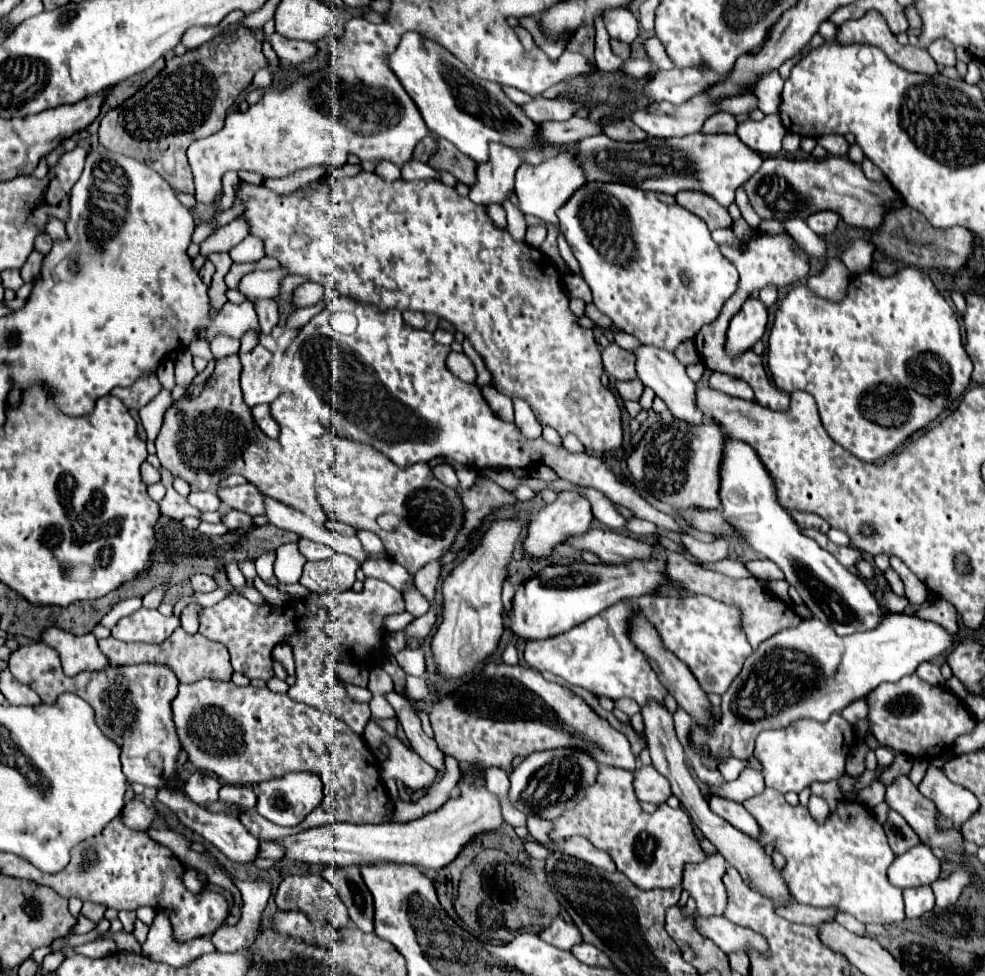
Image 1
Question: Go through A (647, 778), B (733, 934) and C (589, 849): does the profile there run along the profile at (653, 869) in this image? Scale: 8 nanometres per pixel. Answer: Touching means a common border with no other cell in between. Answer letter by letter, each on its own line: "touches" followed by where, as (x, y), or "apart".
A: touches (633, 788)
B: apart
C: touches (596, 846)

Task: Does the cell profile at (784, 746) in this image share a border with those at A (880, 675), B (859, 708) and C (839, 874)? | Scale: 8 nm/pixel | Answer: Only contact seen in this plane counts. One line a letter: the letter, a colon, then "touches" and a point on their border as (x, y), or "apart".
A: touches (788, 725)
B: touches (845, 719)
C: touches (775, 789)

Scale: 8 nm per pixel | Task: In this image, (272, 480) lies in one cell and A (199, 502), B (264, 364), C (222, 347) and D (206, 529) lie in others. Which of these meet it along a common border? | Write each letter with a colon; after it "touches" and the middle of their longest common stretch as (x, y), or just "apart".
A: touches (202, 490)
B: touches (239, 383)
C: touches (226, 355)
D: apart

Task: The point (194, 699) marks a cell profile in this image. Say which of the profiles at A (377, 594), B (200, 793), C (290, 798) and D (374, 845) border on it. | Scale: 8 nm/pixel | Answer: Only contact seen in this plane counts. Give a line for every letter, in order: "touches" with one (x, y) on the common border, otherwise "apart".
A: touches (327, 711)
B: touches (212, 774)
C: touches (307, 814)
D: touches (329, 823)

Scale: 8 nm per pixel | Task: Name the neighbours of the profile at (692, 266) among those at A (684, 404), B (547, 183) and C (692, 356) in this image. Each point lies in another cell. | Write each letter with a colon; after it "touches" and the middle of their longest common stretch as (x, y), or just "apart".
A: touches (658, 346)
B: touches (565, 203)
C: touches (681, 343)

